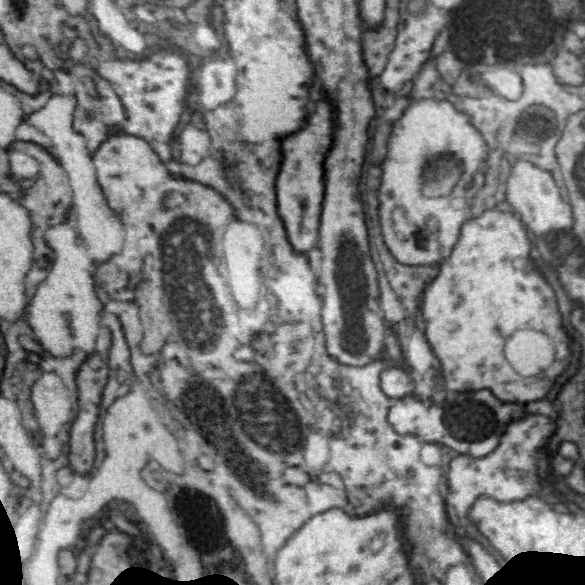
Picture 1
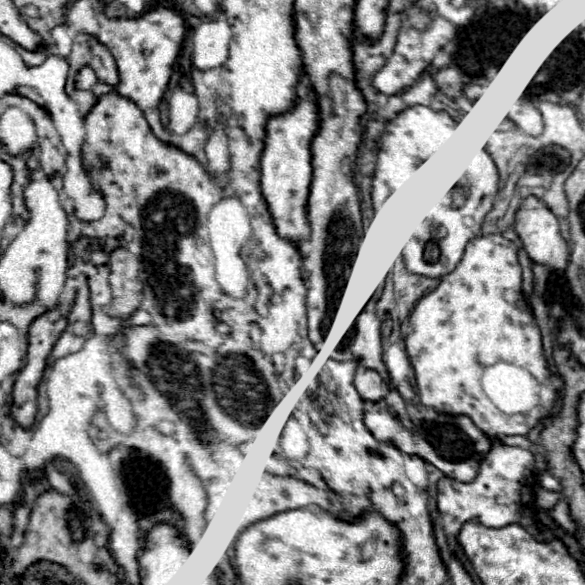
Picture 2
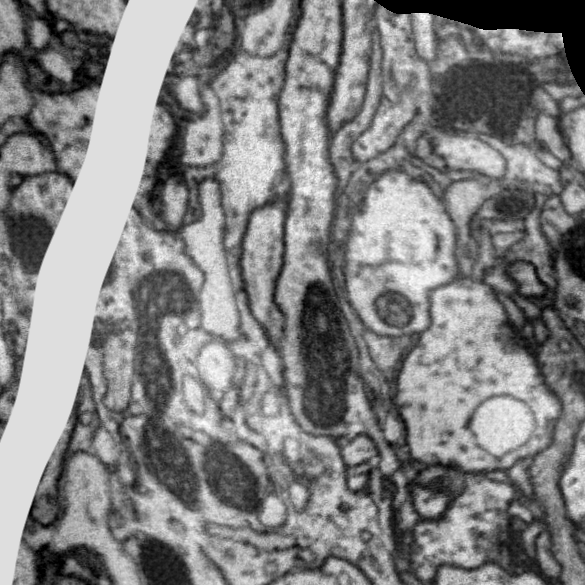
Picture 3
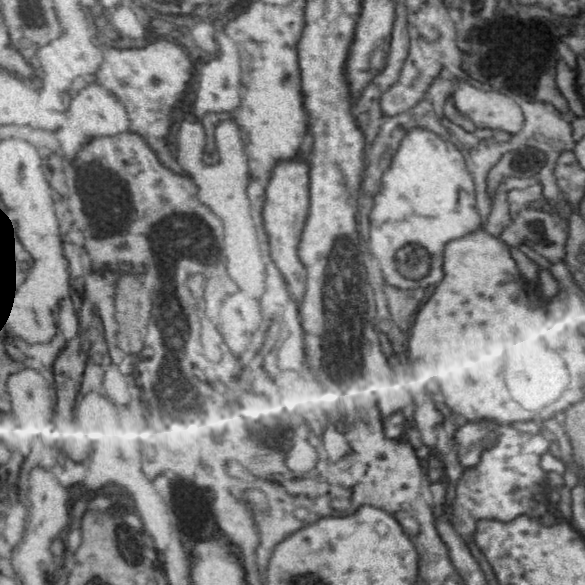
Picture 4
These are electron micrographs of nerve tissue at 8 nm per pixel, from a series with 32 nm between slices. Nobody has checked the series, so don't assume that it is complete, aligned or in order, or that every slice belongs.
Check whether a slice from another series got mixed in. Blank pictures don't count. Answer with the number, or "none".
none

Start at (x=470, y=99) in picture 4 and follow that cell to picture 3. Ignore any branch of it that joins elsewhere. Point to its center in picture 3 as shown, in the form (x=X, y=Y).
(x=464, y=152)

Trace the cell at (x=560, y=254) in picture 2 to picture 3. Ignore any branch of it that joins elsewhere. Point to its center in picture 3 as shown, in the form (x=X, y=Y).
(x=528, y=285)

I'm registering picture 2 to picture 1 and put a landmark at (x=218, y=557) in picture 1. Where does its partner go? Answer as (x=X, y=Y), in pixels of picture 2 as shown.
(x=156, y=523)

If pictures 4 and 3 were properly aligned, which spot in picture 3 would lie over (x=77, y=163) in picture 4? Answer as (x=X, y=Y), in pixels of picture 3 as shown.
(x=4, y=204)

